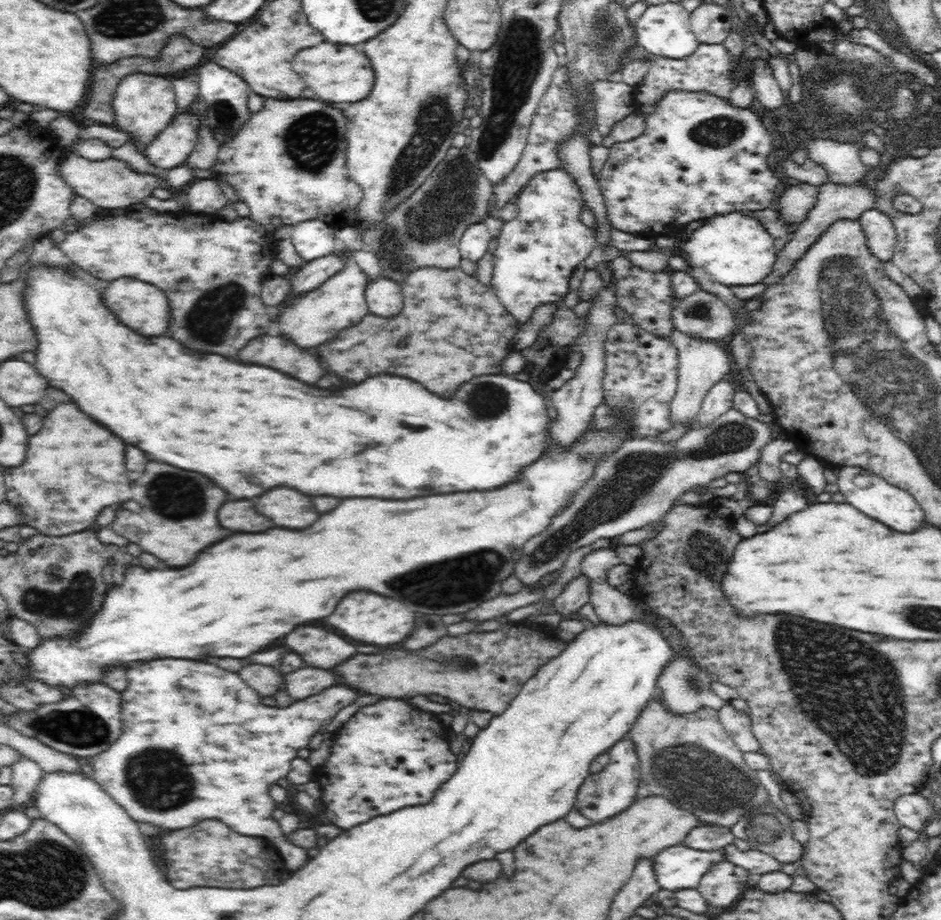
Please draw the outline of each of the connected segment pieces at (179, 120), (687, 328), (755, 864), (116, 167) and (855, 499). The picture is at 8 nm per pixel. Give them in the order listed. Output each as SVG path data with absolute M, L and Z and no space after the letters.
M178 114L172 124L146 146L147 160L167 171L184 165L199 142L200 130L200 118L196 114Z
M704 289L680 299L672 309L675 329L695 339L726 339L734 332L736 319L734 310Z
M733 844L724 847L724 850L726 850L727 861L750 871L753 877L766 874L766 872L782 871L784 866L772 859L769 854L759 852L759 850L740 851Z
M74 152L64 155L59 164L60 175L78 195L90 200L100 209L126 208L142 202L158 188L159 178L152 174L138 174L126 161L110 157L108 160L91 161Z
M856 466L841 467L837 476L836 484L846 497L846 502L862 510L866 516L886 522L886 526L894 526L894 530L914 530L918 522L924 522L924 514L916 499L907 490L892 486L881 476Z

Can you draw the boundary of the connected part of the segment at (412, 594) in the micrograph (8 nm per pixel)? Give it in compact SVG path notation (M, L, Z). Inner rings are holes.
M602 402L594 410L594 418L590 420L588 428L584 430L582 438L578 438L572 446L563 448L557 444L547 442L545 454L538 458L534 465L526 466L521 478L510 482L510 485L502 486L502 489L488 490L482 494L442 494L442 496L426 496L426 498L412 498L412 500L382 500L382 498L350 498L342 500L338 508L334 508L328 514L322 514L318 522L314 522L306 530L284 530L284 528L272 528L262 534L234 534L210 548L206 548L198 560L192 566L178 568L178 570L144 570L138 564L126 566L124 568L124 584L116 586L104 596L102 608L96 612L96 616L88 622L88 626L76 634L74 638L52 638L52 640L42 640L40 646L30 650L28 654L28 664L24 666L24 678L44 682L48 686L64 686L64 688L74 688L76 684L102 684L106 668L118 666L118 664L134 664L138 660L156 660L156 658L186 658L186 660L204 660L210 656L216 658L246 658L254 652L264 650L266 646L272 646L276 640L284 638L290 634L296 626L308 624L312 620L322 620L332 614L334 606L342 596L346 596L352 590L374 590L382 596L396 598L404 602L412 612L420 615L446 616L451 614L466 614L470 610L477 608L485 601L493 600L502 593L500 584L513 574L515 567L514 554L516 549L524 546L525 542L534 535L540 534L550 524L553 516L562 512L571 502L573 496L585 485L585 482L593 475L595 462L606 454L616 450L621 442L630 439L640 438L635 436L625 420L627 410L615 410Z

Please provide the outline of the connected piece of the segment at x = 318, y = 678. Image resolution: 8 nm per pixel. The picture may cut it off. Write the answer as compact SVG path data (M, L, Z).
M305 665L306 670L296 670L286 674L284 678L285 689L292 700L304 700L330 688L330 674L326 670L318 670L316 667Z

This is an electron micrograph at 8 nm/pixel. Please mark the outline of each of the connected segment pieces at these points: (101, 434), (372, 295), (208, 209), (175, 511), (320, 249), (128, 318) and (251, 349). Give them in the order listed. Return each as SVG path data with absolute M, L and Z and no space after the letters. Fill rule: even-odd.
M60 404L44 418L44 428L38 434L30 436L24 464L16 468L4 468L4 480L8 488L6 500L18 508L22 524L36 528L45 536L66 537L91 529L104 508L132 498L132 494L124 494L130 482L126 482L128 478L122 466L122 448L126 448L126 444L120 438L114 438L114 434L102 430L102 426L94 426L94 422L90 422L90 418L86 418L86 414L78 410L78 406Z
M380 276L372 278L366 283L365 299L369 312L378 317L398 315L403 304L401 285Z
M214 178L194 179L186 188L189 208L193 214L201 214L208 218L216 217L217 213L229 204Z
M148 462L138 484L146 486L148 496L156 504L156 512L166 518L172 518L172 520L194 518L194 516L200 516L202 512L214 514L228 498L228 494L222 488L218 488L212 480L208 480L206 476L188 472L188 470L178 470L174 466L162 464L162 462Z
M320 220L301 222L291 230L289 241L307 263L331 255L341 248L334 227Z
M120 278L110 282L106 294L110 294L110 306L122 314L122 322L138 330L138 334L166 334L170 326L170 306L160 288L148 282Z
M282 336L256 338L246 348L242 348L242 354L238 354L238 358L242 362L280 370L306 384L316 384L324 376L322 366L312 354L298 350L294 341L286 344Z

